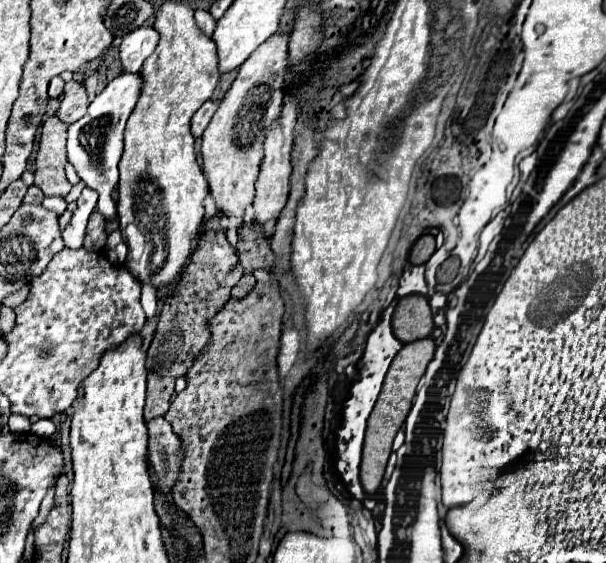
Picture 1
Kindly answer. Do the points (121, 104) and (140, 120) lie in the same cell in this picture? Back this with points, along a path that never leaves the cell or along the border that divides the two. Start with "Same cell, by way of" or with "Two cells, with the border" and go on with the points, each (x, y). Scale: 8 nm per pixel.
Two cells, with the border (116, 196), (115, 190), (119, 180), (118, 164), (124, 149), (124, 130), (141, 96), (144, 85), (144, 77), (140, 72)

